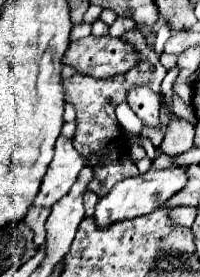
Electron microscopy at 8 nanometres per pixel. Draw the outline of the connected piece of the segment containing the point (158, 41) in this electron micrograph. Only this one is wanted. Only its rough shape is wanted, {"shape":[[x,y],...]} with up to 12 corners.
{"shape":[[168,23],[157,32],[153,48],[159,56],[172,33]]}

